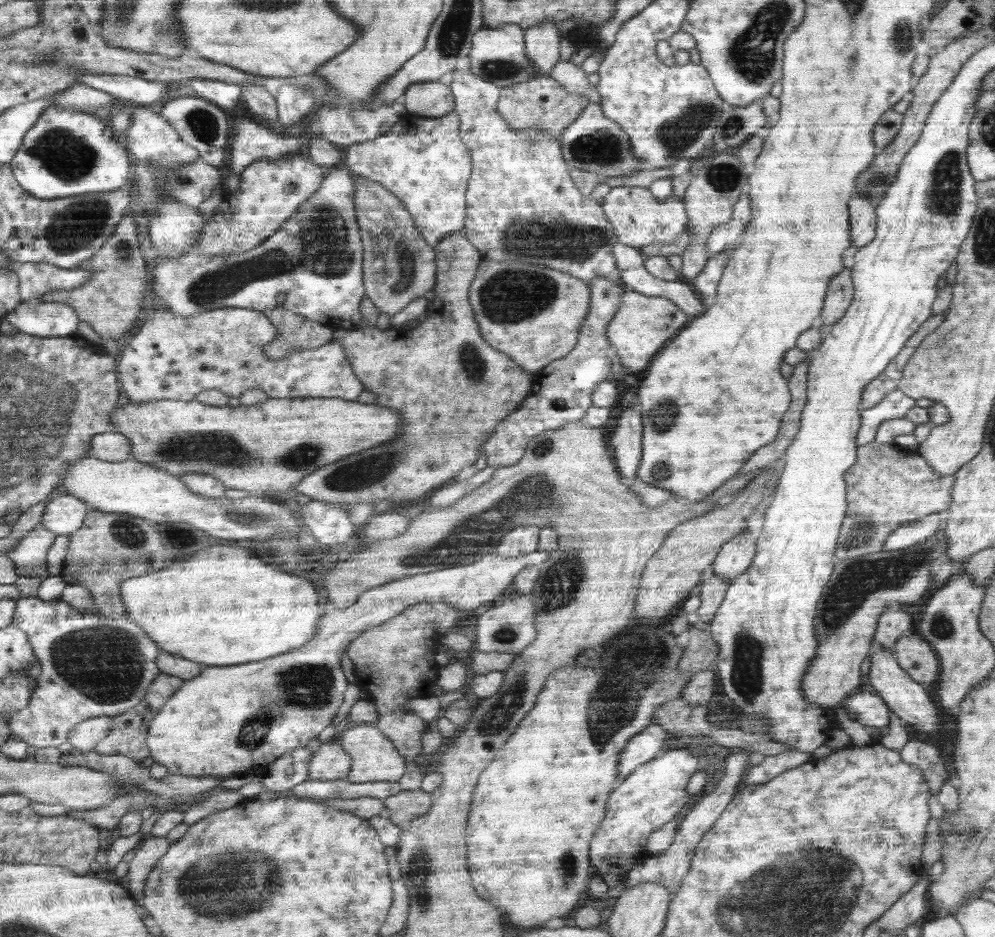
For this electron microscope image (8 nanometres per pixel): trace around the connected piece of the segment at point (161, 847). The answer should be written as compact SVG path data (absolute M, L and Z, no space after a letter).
M145 837L138 847L135 859L131 862L131 871L128 886L137 900L141 902L146 898L146 886L154 869L160 864L160 860L168 853L173 842L168 837Z

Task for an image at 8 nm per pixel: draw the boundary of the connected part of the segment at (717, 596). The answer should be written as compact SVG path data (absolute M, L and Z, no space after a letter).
M713 575L705 581L700 580L701 603L693 615L698 623L709 623L714 619L714 615L716 615L720 603L724 600L728 587L728 579L721 575Z

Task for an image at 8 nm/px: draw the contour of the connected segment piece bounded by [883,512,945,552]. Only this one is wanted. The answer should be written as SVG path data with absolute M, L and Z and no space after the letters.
M936 512L920 520L906 523L899 529L892 531L891 536L888 536L884 541L883 550L888 552L918 545L918 543L932 537L943 526L944 520L945 513Z

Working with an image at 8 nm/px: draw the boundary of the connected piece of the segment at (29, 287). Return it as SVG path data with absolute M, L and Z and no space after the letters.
M22 263L17 272L21 280L20 296L25 301L41 300L56 290L74 290L84 286L94 271L89 268L67 270L47 263Z

